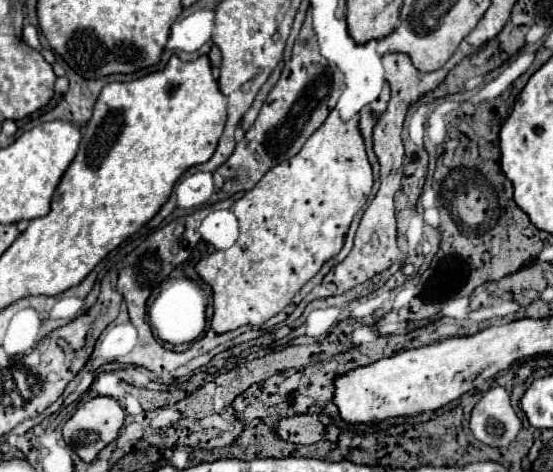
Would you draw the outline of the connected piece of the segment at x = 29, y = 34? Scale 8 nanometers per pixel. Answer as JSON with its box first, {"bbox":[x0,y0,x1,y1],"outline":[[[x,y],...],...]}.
{"bbox":[23,24,41,50],"outline":[[[23,24],[23,40],[31,46],[31,48],[35,48],[35,50],[39,50],[41,48],[41,44],[39,44],[39,36],[37,36],[37,28],[35,26],[31,26],[31,24]]]}

